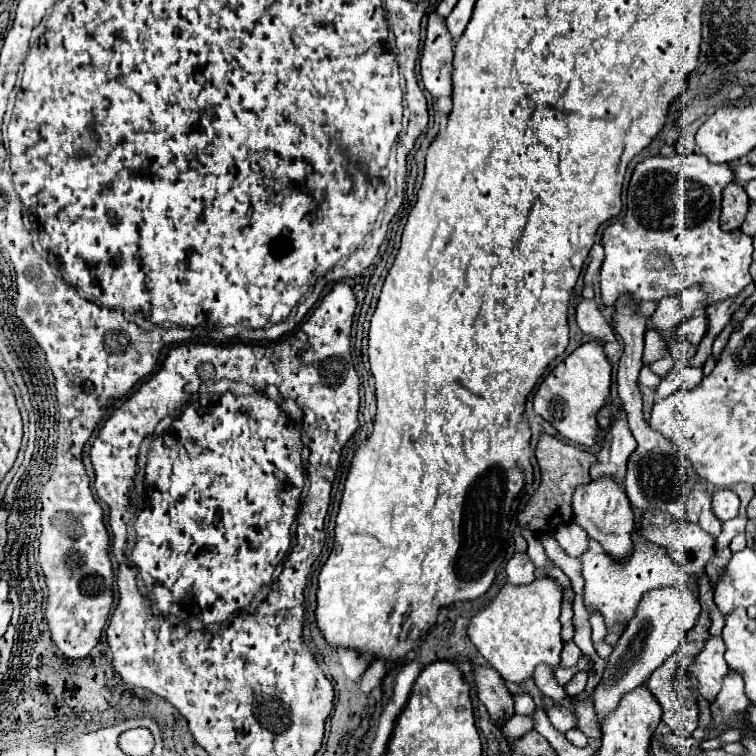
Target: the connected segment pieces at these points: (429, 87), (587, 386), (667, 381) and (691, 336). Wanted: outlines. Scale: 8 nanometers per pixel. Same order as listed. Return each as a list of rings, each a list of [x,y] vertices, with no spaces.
[[[432,13],[428,17],[428,33],[420,59],[420,75],[426,91],[432,97],[450,97],[450,67],[452,67],[452,35],[444,27],[444,19]]]
[[[598,341],[580,345],[570,353],[562,363],[558,363],[546,379],[540,383],[534,395],[534,411],[544,417],[564,439],[592,447],[598,437],[596,413],[606,405],[612,385],[612,365],[606,359],[606,353]]]
[[[676,361],[674,369],[662,377],[662,383],[656,389],[658,397],[668,397],[678,389],[694,389],[702,381],[702,367],[692,367],[688,361]]]
[[[694,315],[678,327],[678,337],[692,343],[692,345],[698,345],[702,341],[702,337],[706,335],[706,331],[708,331],[708,317],[706,315]]]

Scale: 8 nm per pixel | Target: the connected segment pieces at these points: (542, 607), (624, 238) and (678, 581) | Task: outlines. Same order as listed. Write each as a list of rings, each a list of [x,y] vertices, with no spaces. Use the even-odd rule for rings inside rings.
[[[540,577],[530,585],[506,585],[496,599],[472,617],[468,637],[480,651],[480,655],[494,667],[506,681],[524,685],[534,677],[534,669],[540,663],[558,667],[562,653],[560,637],[560,605],[562,589],[550,577]]]
[[[698,153],[674,157],[656,155],[640,161],[630,179],[624,219],[610,223],[602,235],[606,251],[600,269],[602,301],[614,305],[614,301],[626,291],[638,301],[662,299],[668,295],[680,295],[694,283],[702,283],[702,289],[708,293],[708,303],[740,295],[740,291],[752,281],[748,271],[752,265],[752,239],[744,233],[724,233],[718,223],[722,191],[732,181],[734,171],[730,163],[714,165]]]
[[[632,533],[634,539],[634,553],[628,561],[624,563],[614,563],[596,541],[590,541],[590,549],[588,553],[582,555],[582,575],[586,579],[586,591],[584,591],[584,603],[588,605],[596,605],[600,609],[600,613],[604,615],[606,627],[608,627],[608,637],[606,641],[610,645],[614,645],[618,641],[620,635],[620,627],[618,623],[624,619],[632,619],[640,599],[644,597],[646,591],[650,589],[658,589],[658,587],[668,587],[668,585],[682,585],[684,579],[678,575],[684,575],[682,567],[672,563],[666,555],[666,551],[658,545],[652,543],[644,543],[642,537],[638,537],[638,533]]]

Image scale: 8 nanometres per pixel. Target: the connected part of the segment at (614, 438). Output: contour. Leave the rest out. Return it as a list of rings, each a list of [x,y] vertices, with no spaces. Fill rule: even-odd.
[[[618,413],[616,419],[612,421],[612,427],[610,427],[610,431],[604,439],[604,445],[598,453],[598,461],[590,467],[592,481],[602,479],[602,477],[610,477],[618,485],[622,485],[632,451],[636,451],[634,435],[628,427],[624,413]]]

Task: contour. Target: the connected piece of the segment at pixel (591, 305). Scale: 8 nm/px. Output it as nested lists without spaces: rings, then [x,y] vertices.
[[[584,299],[576,307],[576,321],[578,321],[578,327],[582,329],[582,333],[586,333],[586,335],[592,335],[594,339],[604,341],[604,343],[616,341],[616,335],[614,335],[610,323],[604,319],[602,311],[598,309],[596,301]]]

